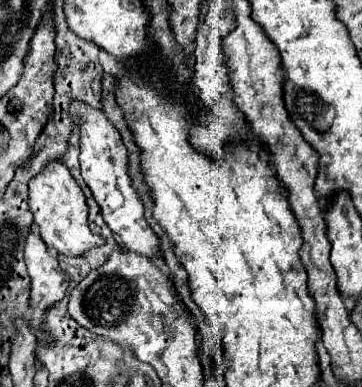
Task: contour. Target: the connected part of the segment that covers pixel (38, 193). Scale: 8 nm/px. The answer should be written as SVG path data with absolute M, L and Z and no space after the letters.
M60 160L50 162L30 182L30 210L34 214L34 222L38 224L40 238L48 250L58 256L84 256L88 250L104 244L104 238L88 228L88 206L84 194Z

